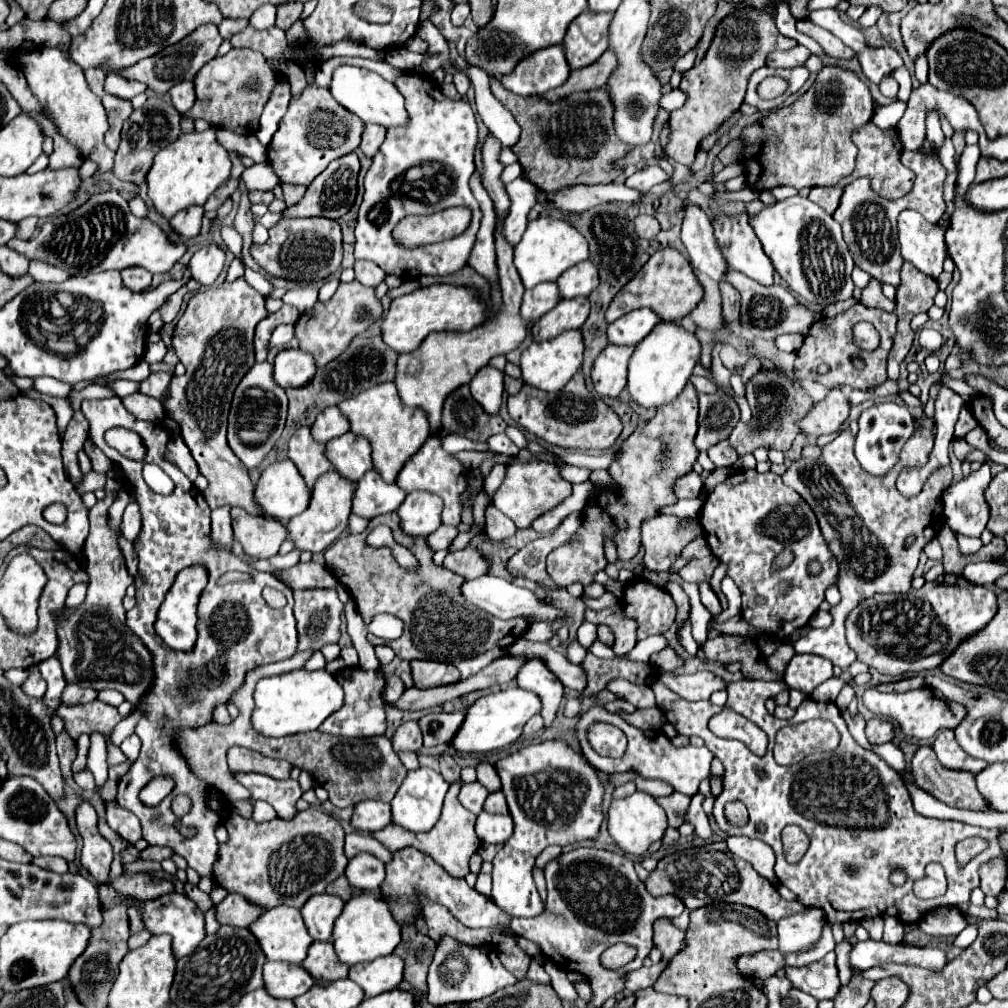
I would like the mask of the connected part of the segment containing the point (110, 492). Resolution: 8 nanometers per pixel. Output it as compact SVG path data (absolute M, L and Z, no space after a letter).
M110 473L106 485L106 497L98 501L90 509L90 535L84 543L84 555L90 575L90 587L86 601L76 609L64 609L64 619L60 619L58 627L58 659L64 669L66 683L78 683L82 687L100 689L116 689L126 701L136 705L136 699L144 695L148 683L152 681L152 655L148 649L128 631L124 623L124 607L122 599L130 583L134 583L132 575L126 569L124 555L118 547L120 533L108 527L108 509L116 501L116 493L120 491L122 481L116 473Z

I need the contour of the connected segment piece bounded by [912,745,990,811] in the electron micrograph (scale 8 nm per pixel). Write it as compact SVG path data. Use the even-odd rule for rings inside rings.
M920 747L912 759L912 775L916 783L938 801L970 811L988 811L988 801L978 793L974 773L954 771L940 765L932 747Z

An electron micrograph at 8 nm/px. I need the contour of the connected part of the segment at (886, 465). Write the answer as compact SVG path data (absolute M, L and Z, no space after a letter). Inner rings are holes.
M884 401L866 409L860 415L858 425L860 425L860 431L856 435L856 451L854 451L856 459L872 475L884 475L884 471L890 471L894 467L904 443L910 439L914 431L914 417L910 415L906 405Z

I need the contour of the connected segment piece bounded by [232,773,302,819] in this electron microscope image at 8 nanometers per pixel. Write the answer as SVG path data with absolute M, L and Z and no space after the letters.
M232 773L232 777L238 783L242 783L252 793L254 799L262 799L270 803L276 809L278 817L292 819L296 815L294 803L302 795L298 781L294 779L278 781L268 775L260 775L260 773Z

